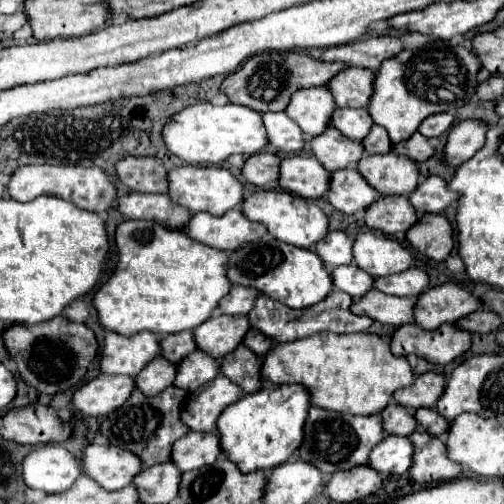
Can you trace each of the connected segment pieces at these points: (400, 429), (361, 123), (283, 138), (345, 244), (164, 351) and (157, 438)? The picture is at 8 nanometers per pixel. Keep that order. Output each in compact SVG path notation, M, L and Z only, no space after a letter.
M389 403L383 413L379 413L383 419L383 431L387 435L401 435L407 437L417 429L417 421L413 419L411 411L405 407L399 407L397 403Z
M335 109L329 123L353 141L361 141L373 125L367 109Z
M263 113L263 125L267 129L267 141L277 151L297 151L303 147L305 135L285 113Z
M331 231L323 241L319 241L319 245L315 245L315 253L323 257L327 269L351 263L351 239L341 231Z
M183 331L183 333L169 335L169 337L161 339L159 345L161 345L161 355L167 361L173 361L173 365L177 365L183 357L187 357L191 351L197 349L191 331Z
M167 387L155 397L145 397L141 391L135 389L135 393L131 393L131 397L119 409L115 409L115 413L109 413L101 421L99 433L111 445L119 445L121 449L131 449L131 453L135 453L145 467L165 463L169 461L171 445L189 433L189 429L179 421L181 405L185 403L185 399L187 393L179 387Z

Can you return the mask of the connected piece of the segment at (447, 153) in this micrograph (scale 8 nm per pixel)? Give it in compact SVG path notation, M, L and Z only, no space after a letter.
M459 121L457 125L453 125L447 137L441 161L449 167L457 167L463 161L471 159L477 149L483 147L485 133L487 127L483 121Z

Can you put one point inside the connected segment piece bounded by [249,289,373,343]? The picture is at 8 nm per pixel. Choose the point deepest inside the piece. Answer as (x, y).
(274, 319)

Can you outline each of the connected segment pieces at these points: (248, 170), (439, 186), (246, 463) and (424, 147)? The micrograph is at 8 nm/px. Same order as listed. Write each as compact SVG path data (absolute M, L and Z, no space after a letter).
M255 153L245 159L241 175L247 183L257 187L271 187L279 179L279 157L273 153Z
M429 175L423 183L419 183L415 187L415 191L409 195L413 209L417 211L417 215L423 213L439 213L443 209L447 209L455 199L457 193L447 189L447 181L437 177L437 175Z
M267 385L257 393L243 395L239 401L231 403L217 419L217 431L221 435L221 451L225 457L239 467L241 473L251 471L269 471L275 465L287 461L287 457L301 445L303 441L303 423L307 419L307 409L311 407L309 393L303 385Z
M413 133L407 141L399 143L399 145L393 145L391 151L399 153L399 155L405 155L417 163L429 159L433 155L433 147L427 143L427 139L421 135L421 133Z

